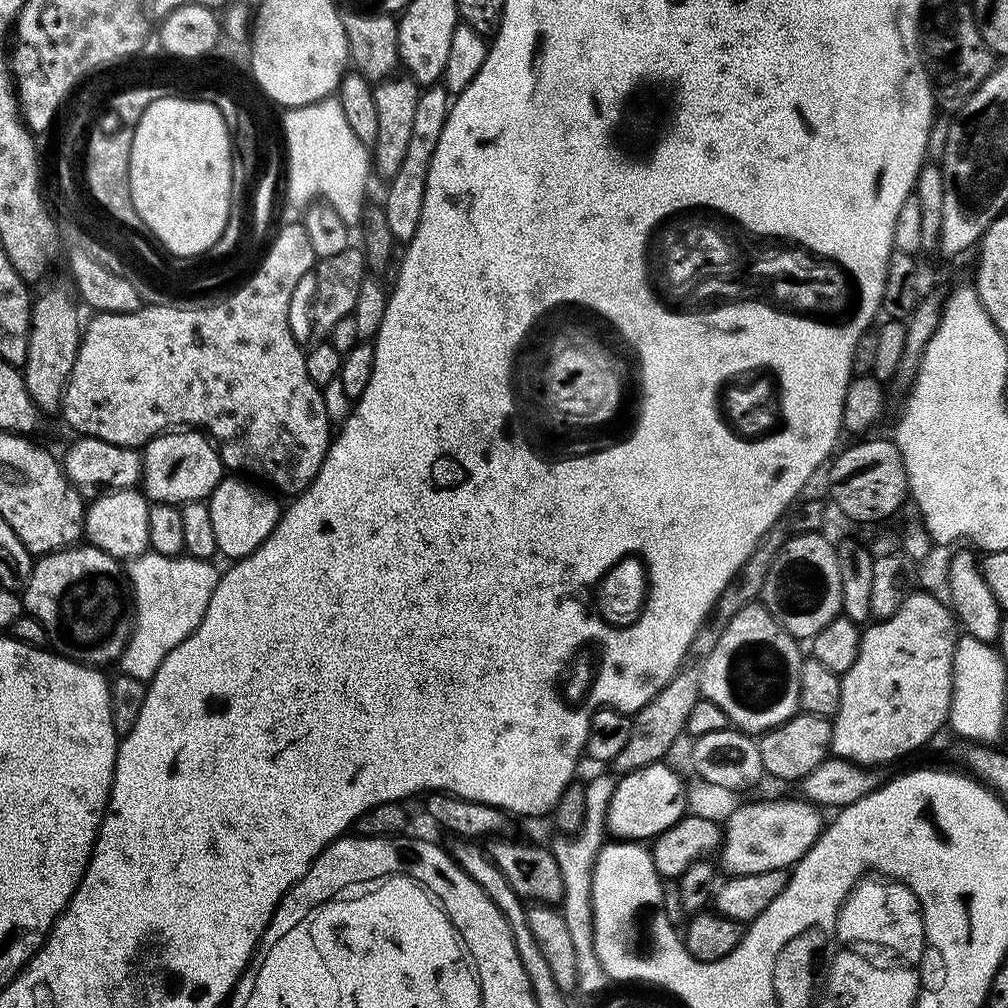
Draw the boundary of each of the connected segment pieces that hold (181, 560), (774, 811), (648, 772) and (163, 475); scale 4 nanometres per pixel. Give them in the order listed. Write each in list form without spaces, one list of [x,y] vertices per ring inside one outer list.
[[[151,550],[127,561],[126,575],[134,605],[134,623],[132,637],[118,661],[123,675],[151,681],[166,656],[194,634],[196,627],[204,621],[206,606],[210,606],[210,598],[220,581],[221,573],[216,572],[214,565],[187,554],[167,556]]]
[[[795,798],[795,799],[796,800],[764,800],[761,802],[761,804],[744,804],[744,805],[742,805],[742,803],[741,803],[739,806],[736,806],[733,809],[732,813],[729,814],[726,823],[723,825],[723,828],[722,828],[722,847],[718,853],[719,863],[722,865],[722,868],[723,868],[722,863],[724,863],[724,868],[726,870],[725,873],[727,873],[728,876],[741,876],[742,874],[758,874],[762,870],[774,870],[775,868],[791,869],[795,864],[797,864],[800,861],[801,858],[803,858],[803,856],[806,855],[807,852],[809,852],[809,850],[814,846],[814,842],[818,839],[818,837],[820,837],[821,831],[825,827],[826,820],[823,820],[823,818],[820,817],[820,815],[822,815],[822,812],[821,812],[821,809],[819,807],[817,807],[817,805],[809,804],[808,801],[803,799],[803,798]]]
[[[668,762],[642,766],[642,770],[625,772],[616,781],[614,798],[608,807],[607,831],[616,840],[651,842],[687,813],[686,784]]]
[[[199,430],[162,432],[142,449],[142,491],[152,504],[179,506],[195,500],[207,501],[225,476],[215,444]]]

